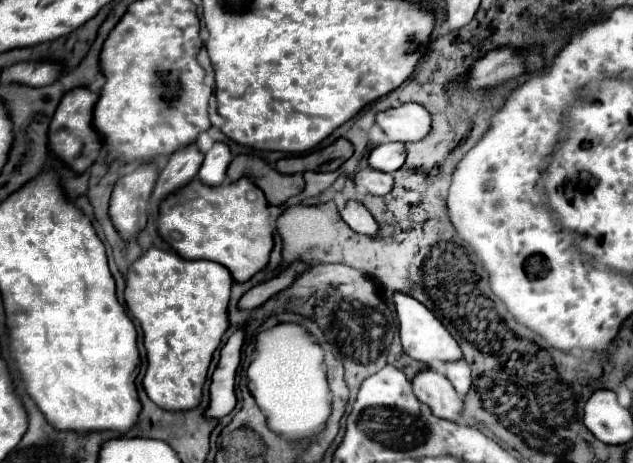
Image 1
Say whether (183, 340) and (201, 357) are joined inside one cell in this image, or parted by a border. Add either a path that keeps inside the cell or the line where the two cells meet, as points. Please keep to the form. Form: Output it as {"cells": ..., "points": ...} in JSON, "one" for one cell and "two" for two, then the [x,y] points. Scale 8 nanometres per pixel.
{"cells":"one","points":[[199,344]]}

